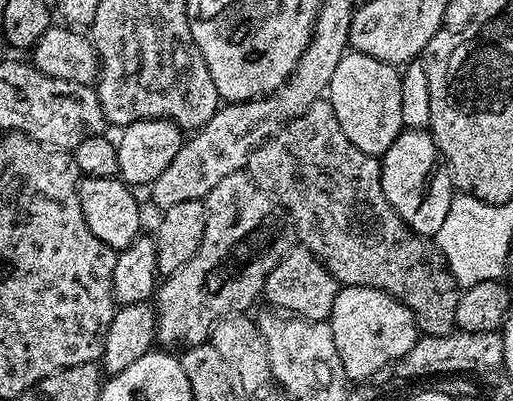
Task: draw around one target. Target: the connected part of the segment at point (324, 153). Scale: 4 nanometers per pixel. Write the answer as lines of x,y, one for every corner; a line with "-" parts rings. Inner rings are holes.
327,98
314,101
306,113
285,123
275,135
253,149
246,173
273,201
279,203
294,221
299,242
312,251
336,282
346,287
373,287
390,293
402,301
414,317
417,328
425,335
450,335
457,330
456,306
461,288
448,272
448,265
435,242
414,233
394,213
390,201
382,193
380,159
362,153
338,125
338,117

